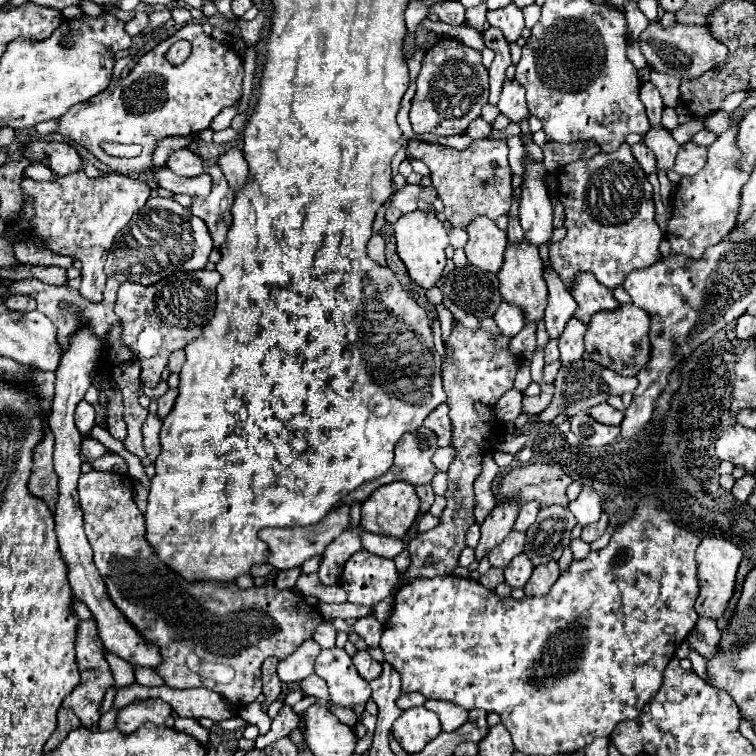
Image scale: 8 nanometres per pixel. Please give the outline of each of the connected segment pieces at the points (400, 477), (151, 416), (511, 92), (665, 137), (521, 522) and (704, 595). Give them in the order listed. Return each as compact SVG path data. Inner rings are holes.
M420 427L420 431L416 431L416 433L406 433L396 443L396 451L394 451L396 459L394 459L394 465L390 467L390 471L378 479L372 479L372 481L366 481L364 485L360 485L356 491L352 491L344 499L344 503L346 505L352 505L354 501L362 503L378 487L388 485L392 481L406 481L410 485L430 483L432 477L438 473L438 469L430 461L436 447L438 445L436 445L434 433L426 427Z
M152 399L148 407L148 417L144 421L144 451L148 453L148 459L154 463L156 457L160 455L160 427L162 421L158 419L158 403Z
M506 79L504 81L498 109L500 109L502 115L506 115L508 119L512 119L514 123L520 123L528 115L524 93L526 93L524 87L518 85L516 79Z
M662 123L650 127L650 131L644 135L644 145L654 151L658 159L658 169L670 171L674 167L674 159L680 145L674 141L670 129L666 129Z
M530 501L530 503L526 503L526 505L520 509L520 515L518 515L518 519L516 519L514 529L518 529L518 531L526 531L526 529L530 527L530 523L536 519L538 511L540 511L540 503L538 503L538 501Z
M706 537L702 539L702 543L698 545L696 551L696 561L698 561L698 581L700 581L700 595L696 599L696 613L700 617L706 619L720 619L728 607L728 601L734 595L734 587L736 587L736 573L738 573L738 565L742 561L742 551L720 537Z

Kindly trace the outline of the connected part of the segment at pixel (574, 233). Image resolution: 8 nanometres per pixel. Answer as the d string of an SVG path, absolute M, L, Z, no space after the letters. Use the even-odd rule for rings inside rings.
M624 143L614 153L598 153L590 159L580 159L564 165L558 173L558 197L566 211L564 227L568 229L568 235L560 243L550 245L550 263L562 275L562 281L568 283L568 287L572 285L578 271L590 271L602 285L614 289L624 283L630 271L650 267L660 259L658 245L662 241L662 231L654 221L652 185L634 159L628 143Z

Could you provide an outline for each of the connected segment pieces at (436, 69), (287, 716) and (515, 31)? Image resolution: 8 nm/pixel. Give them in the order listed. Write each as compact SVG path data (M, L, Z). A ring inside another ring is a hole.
M440 39L432 45L422 59L422 71L418 75L418 89L410 107L410 121L414 133L434 133L434 135L460 135L466 131L468 123L480 117L482 107L488 103L488 69L482 65L482 53L462 45L456 39Z
M284 705L282 711L272 719L272 727L270 727L266 737L270 741L276 741L282 737L288 737L290 731L294 731L296 727L298 727L298 715L288 705Z
M508 3L502 9L488 11L488 23L498 27L504 33L506 41L516 41L520 37L520 31L524 29L524 17L516 3Z

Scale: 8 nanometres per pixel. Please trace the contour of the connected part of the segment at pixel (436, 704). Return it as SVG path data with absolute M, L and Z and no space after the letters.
M426 701L426 709L434 711L442 723L442 731L456 731L468 721L468 711L458 707L456 703L446 703L446 701Z

